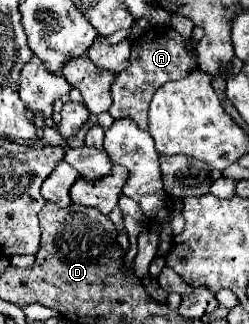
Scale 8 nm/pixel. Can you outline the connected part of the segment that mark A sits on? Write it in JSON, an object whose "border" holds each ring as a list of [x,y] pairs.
{"border":[[[176,30],[152,32],[150,38],[142,40],[138,46],[134,46],[128,68],[122,70],[112,84],[112,98],[114,98],[114,104],[110,108],[112,118],[118,120],[124,116],[130,116],[136,120],[140,130],[148,130],[148,106],[150,106],[150,98],[152,98],[154,90],[158,90],[158,86],[166,84],[168,80],[184,78],[194,68],[196,68],[194,54],[190,54],[186,50],[186,42],[182,40],[182,36]]]}

